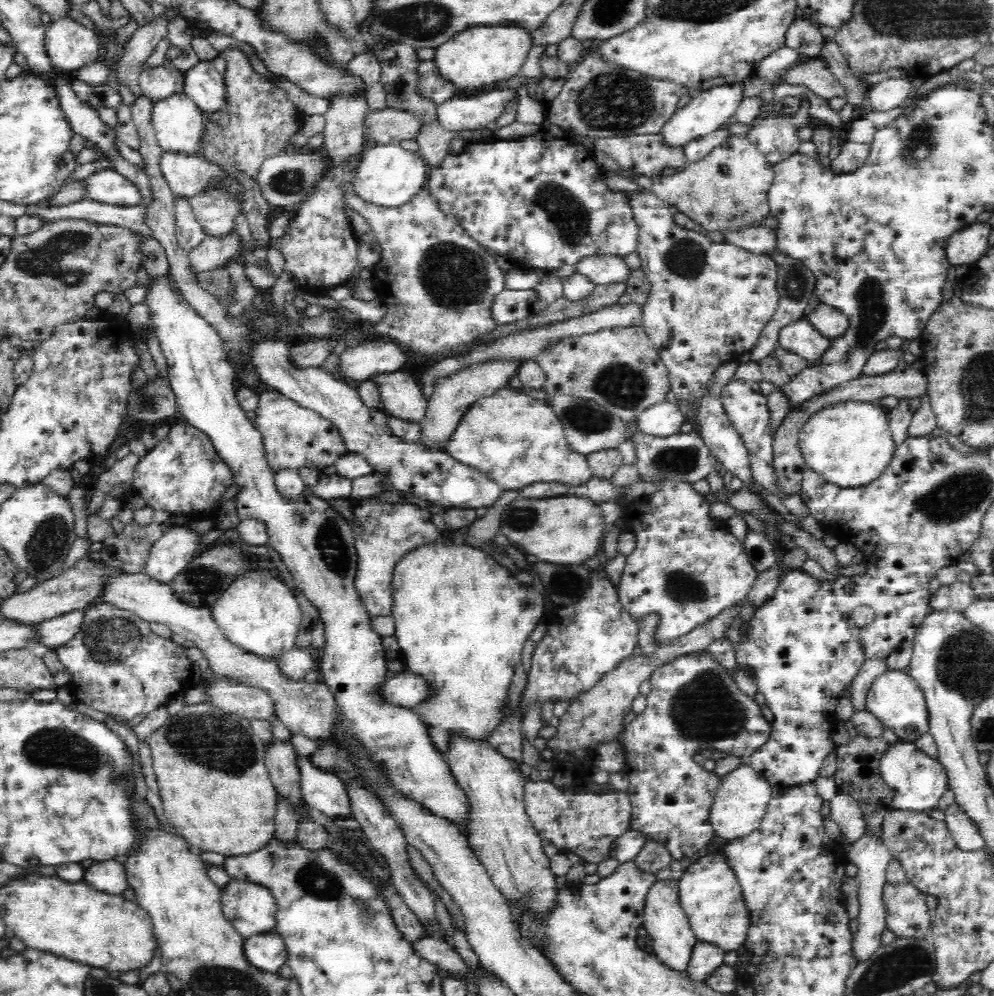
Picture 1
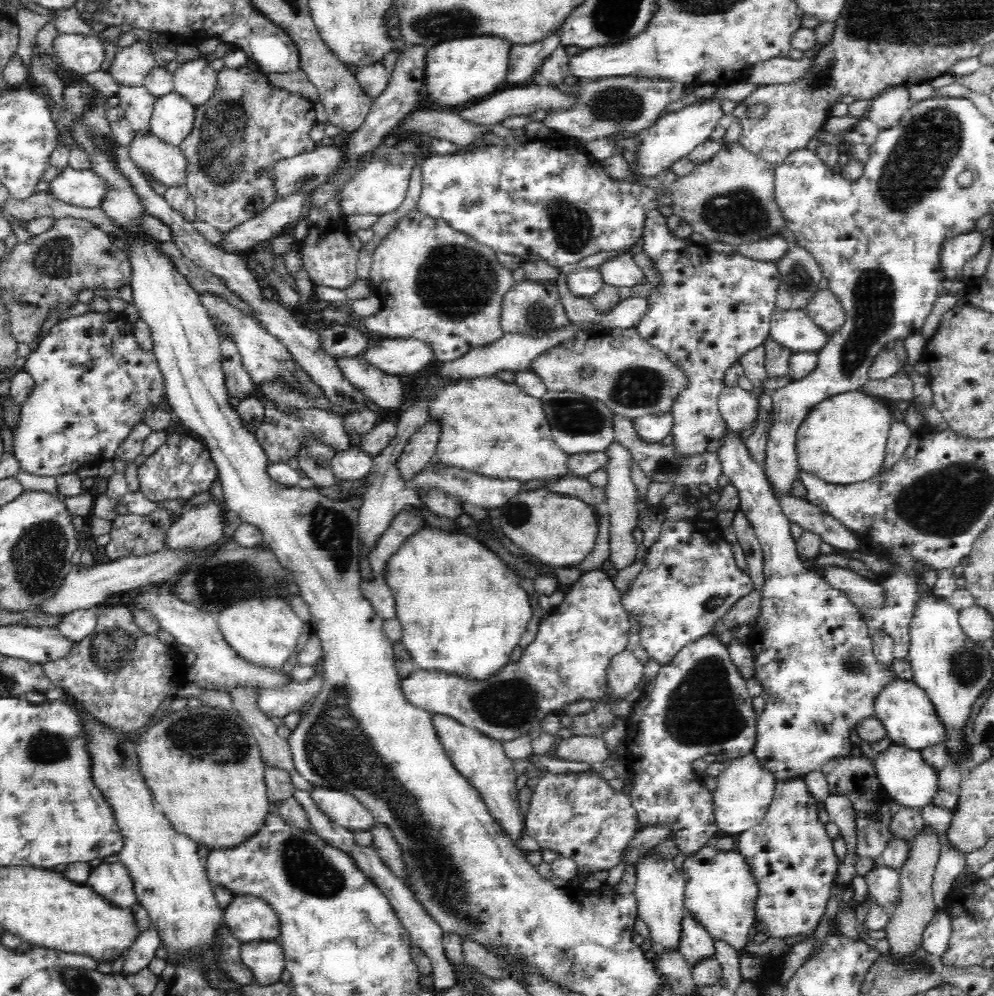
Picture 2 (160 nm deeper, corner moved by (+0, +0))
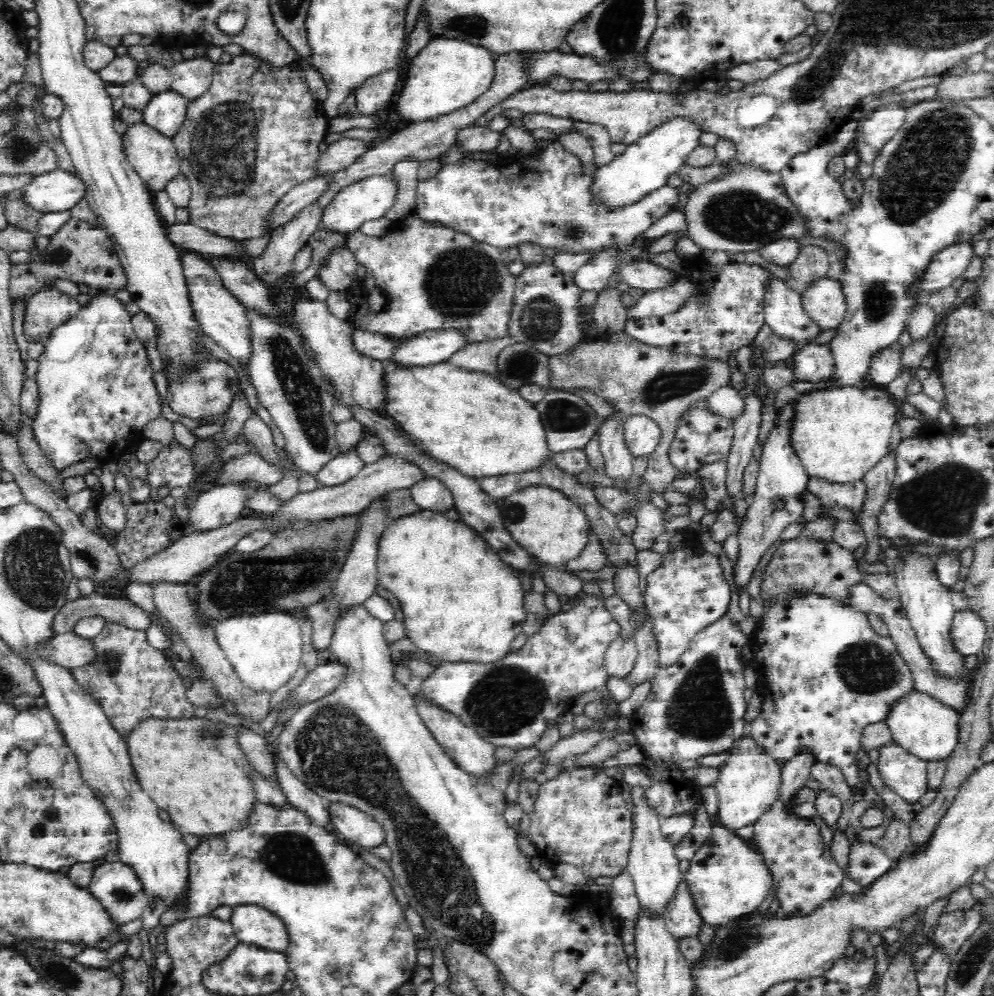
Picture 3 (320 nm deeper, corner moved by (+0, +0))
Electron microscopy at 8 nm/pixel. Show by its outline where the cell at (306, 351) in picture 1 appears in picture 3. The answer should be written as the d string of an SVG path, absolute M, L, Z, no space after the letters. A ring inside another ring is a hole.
M358 327L351 330L351 347L365 357L388 361L394 345L396 344L386 335L368 332Z

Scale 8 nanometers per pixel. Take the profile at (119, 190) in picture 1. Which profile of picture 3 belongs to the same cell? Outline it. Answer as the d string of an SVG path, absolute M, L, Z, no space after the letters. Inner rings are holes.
M58 168L57 170L52 170L50 173L35 176L34 181L22 190L22 198L25 198L33 208L44 213L70 212L80 200L86 199L85 187L84 180L81 180L76 174Z

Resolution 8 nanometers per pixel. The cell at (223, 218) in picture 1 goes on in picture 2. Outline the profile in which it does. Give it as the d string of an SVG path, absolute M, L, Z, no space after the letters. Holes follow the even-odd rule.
M224 66L217 72L214 96L196 107L191 134L179 147L188 162L186 187L195 203L197 220L225 233L267 210L276 200L274 183L268 177L270 168L278 160L315 150L318 144L309 135L315 124L313 103L309 99L275 88L265 76L252 73L245 66L234 69Z

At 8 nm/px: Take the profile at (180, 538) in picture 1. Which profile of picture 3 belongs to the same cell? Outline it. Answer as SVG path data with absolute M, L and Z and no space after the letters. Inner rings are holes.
M233 483L208 486L189 508L188 528L194 532L210 532L232 524L245 508L246 491Z

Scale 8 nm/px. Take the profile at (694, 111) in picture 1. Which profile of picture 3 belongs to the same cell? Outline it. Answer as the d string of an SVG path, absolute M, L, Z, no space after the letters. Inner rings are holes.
M678 115L660 123L649 130L648 134L628 145L626 151L609 166L594 172L595 188L592 193L598 193L607 206L638 202L645 194L667 185L668 178L677 173L680 166L687 162L688 156L700 146L702 133L702 125L692 117Z

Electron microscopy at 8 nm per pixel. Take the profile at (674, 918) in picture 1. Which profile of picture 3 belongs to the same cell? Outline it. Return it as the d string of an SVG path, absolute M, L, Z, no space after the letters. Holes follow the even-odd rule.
M640 785L632 786L630 790L634 803L632 811L634 834L632 834L627 869L633 878L641 912L652 918L663 918L664 908L667 908L679 894L678 886L680 886L684 872L679 868L681 860L678 860L674 852L674 844L668 842L668 839L659 830L660 817L651 810L647 810L643 792L644 789Z

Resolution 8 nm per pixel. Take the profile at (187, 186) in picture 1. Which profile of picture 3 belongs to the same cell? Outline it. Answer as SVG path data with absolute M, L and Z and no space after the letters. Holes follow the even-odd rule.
M136 123L128 126L126 133L121 136L124 151L129 164L153 194L164 190L166 186L180 174L180 158L173 140L165 138L156 129L146 123Z

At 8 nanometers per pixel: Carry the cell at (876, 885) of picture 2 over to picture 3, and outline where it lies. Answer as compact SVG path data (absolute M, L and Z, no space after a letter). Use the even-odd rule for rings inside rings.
M852 844L848 854L846 872L854 882L869 887L884 874L890 873L892 860L881 847L873 844Z

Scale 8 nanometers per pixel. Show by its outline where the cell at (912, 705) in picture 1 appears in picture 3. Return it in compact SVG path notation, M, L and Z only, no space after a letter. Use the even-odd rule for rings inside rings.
M910 690L900 698L885 716L886 724L893 736L893 742L899 744L909 754L921 760L947 760L956 749L959 741L960 712L936 701L924 692Z

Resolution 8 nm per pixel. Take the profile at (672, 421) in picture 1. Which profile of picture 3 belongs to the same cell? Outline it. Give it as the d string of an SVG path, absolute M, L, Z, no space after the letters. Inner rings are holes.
M632 415L625 417L624 441L635 457L652 454L661 440L662 431L649 417Z

